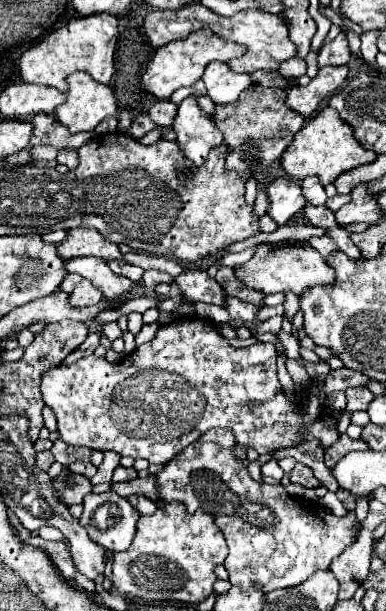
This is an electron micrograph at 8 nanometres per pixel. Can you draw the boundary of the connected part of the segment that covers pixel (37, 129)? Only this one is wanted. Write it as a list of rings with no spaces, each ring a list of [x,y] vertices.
[[[36,114],[32,118],[34,132],[32,132],[32,144],[46,142],[48,146],[54,146],[56,150],[78,150],[90,138],[95,138],[95,132],[82,132],[70,134],[68,128],[64,128],[54,116],[50,114]]]

